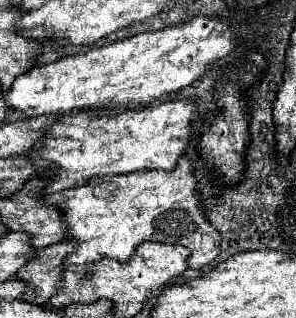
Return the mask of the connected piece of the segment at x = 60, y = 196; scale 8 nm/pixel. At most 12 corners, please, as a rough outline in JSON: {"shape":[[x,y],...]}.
{"shape":[[187,156],[169,172],[49,194],[71,264],[125,262],[147,240],[221,252]]}

